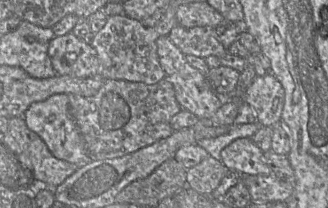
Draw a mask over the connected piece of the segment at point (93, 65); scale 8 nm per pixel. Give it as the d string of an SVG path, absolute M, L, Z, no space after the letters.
M73 32L54 36L49 43L48 56L57 75L78 78L98 77L100 61L94 47Z

